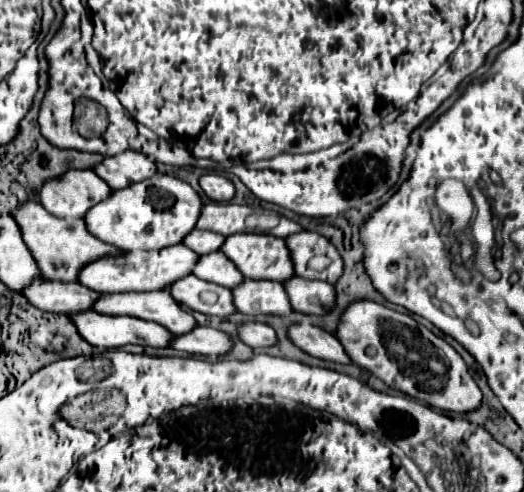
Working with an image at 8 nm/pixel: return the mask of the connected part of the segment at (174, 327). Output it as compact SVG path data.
M113 292L111 296L99 294L99 304L95 304L95 312L151 320L165 326L175 336L185 334L197 326L195 318L189 312L185 312L169 296L169 292Z

